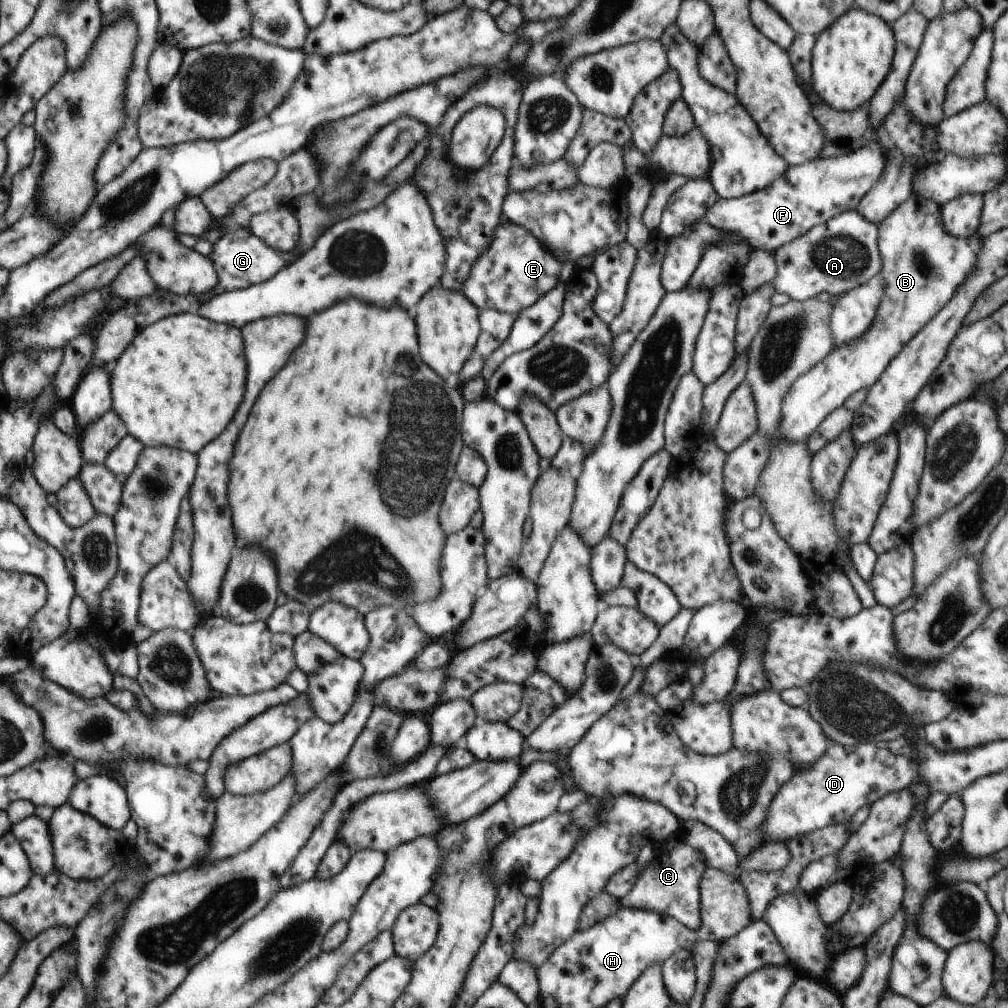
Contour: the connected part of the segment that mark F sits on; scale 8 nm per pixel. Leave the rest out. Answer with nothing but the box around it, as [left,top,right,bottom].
[704,140,887,253]

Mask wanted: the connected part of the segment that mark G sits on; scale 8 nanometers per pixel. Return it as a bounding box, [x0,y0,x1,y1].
[209,227,301,293]

